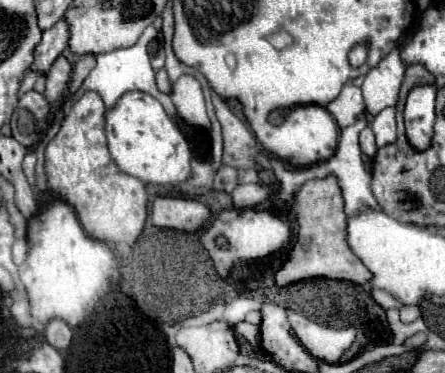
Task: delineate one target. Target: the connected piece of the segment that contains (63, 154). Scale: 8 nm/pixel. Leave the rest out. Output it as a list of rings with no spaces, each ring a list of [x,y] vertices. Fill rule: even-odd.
[[[85,92],[75,100],[61,122],[61,130],[47,144],[45,170],[51,190],[75,208],[89,236],[103,242],[133,244],[147,220],[147,190],[141,180],[121,172],[111,158],[105,140],[105,114],[107,108],[97,92]]]

